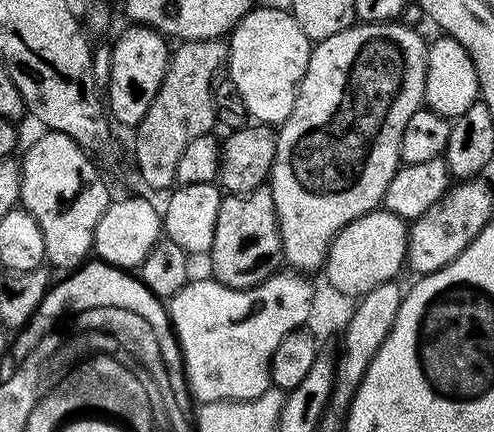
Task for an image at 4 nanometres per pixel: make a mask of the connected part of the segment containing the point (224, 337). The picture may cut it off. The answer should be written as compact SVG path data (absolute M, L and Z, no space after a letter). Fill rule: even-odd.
M279 271L254 288L232 289L218 280L191 279L168 300L170 323L182 348L186 362L186 379L190 382L190 395L202 404L215 404L218 400L254 400L265 394L270 383L270 359L276 354L276 346L284 342L290 332L303 327L309 321L315 289L305 275Z

